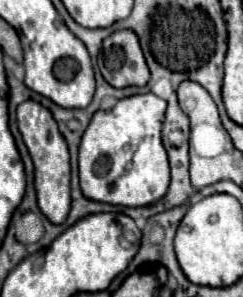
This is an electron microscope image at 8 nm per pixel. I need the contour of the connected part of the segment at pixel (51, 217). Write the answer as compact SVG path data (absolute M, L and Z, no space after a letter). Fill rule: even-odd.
M27 100L17 108L17 124L19 132L23 136L23 142L31 154L31 160L35 164L35 190L37 204L45 218L53 224L63 224L69 206L71 206L71 196L69 196L69 150L67 144L57 128L57 122L53 120L51 112L43 108L41 104Z

